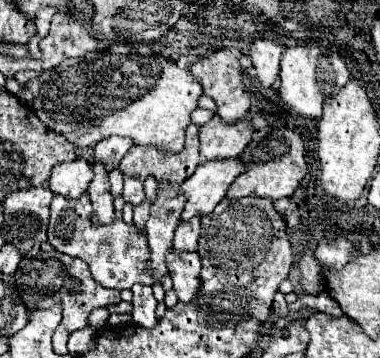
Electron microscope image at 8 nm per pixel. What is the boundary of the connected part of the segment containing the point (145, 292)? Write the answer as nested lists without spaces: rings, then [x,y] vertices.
[[[134,284],[132,292],[134,292],[134,298],[132,298],[132,304],[134,304],[134,310],[132,310],[134,324],[142,326],[146,330],[152,330],[158,324],[158,318],[156,318],[158,302],[156,302],[156,298],[152,294],[152,286]]]

